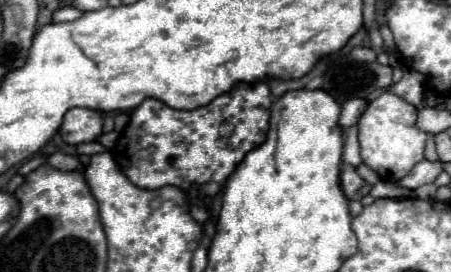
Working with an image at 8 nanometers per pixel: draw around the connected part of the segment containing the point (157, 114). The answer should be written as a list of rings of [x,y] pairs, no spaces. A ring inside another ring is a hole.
[[[241,82],[231,92],[221,94],[207,106],[195,110],[175,110],[155,98],[147,98],[141,102],[141,106],[137,106],[131,112],[131,120],[127,128],[121,132],[117,144],[111,148],[111,154],[119,164],[121,172],[137,188],[159,190],[163,186],[175,186],[189,194],[189,188],[197,184],[199,200],[205,200],[217,196],[225,188],[229,176],[235,172],[239,162],[243,162],[243,158],[251,150],[259,148],[265,142],[269,130],[269,116],[271,116],[271,94],[267,82],[251,82],[251,84]],[[225,126],[231,126],[227,134],[223,132]]]

